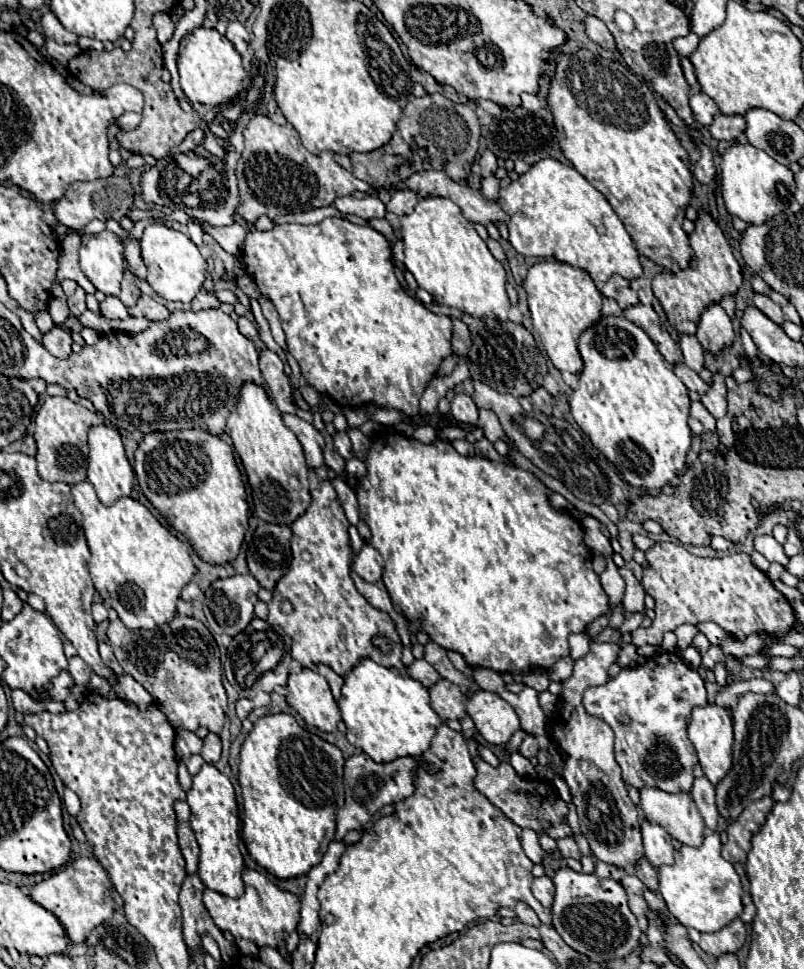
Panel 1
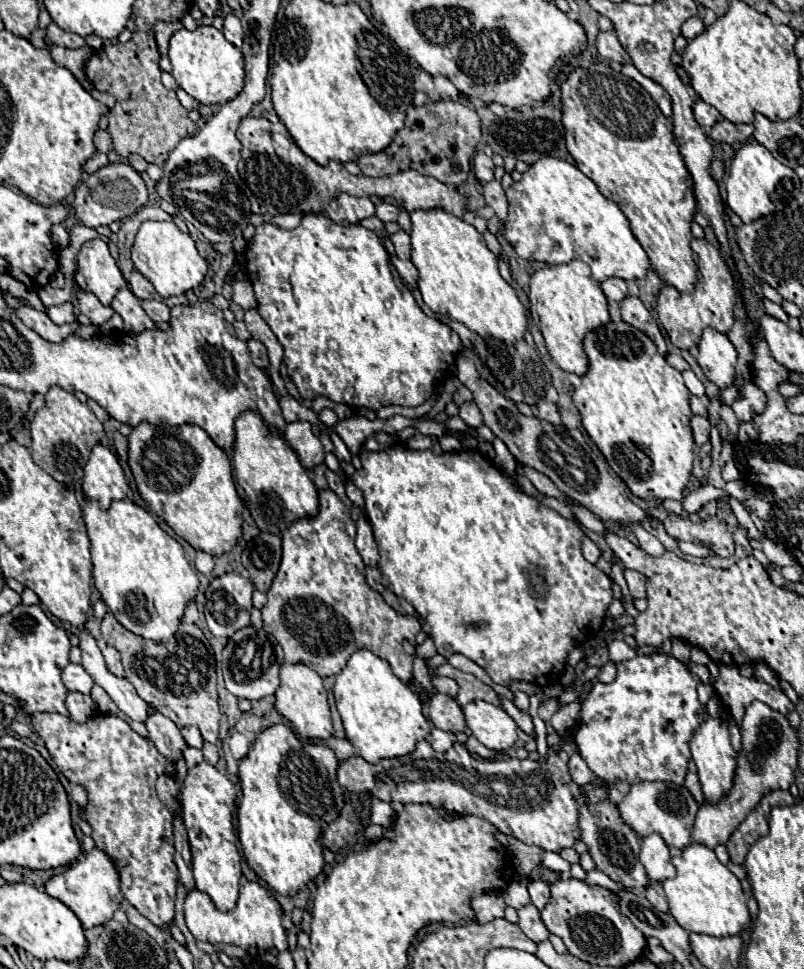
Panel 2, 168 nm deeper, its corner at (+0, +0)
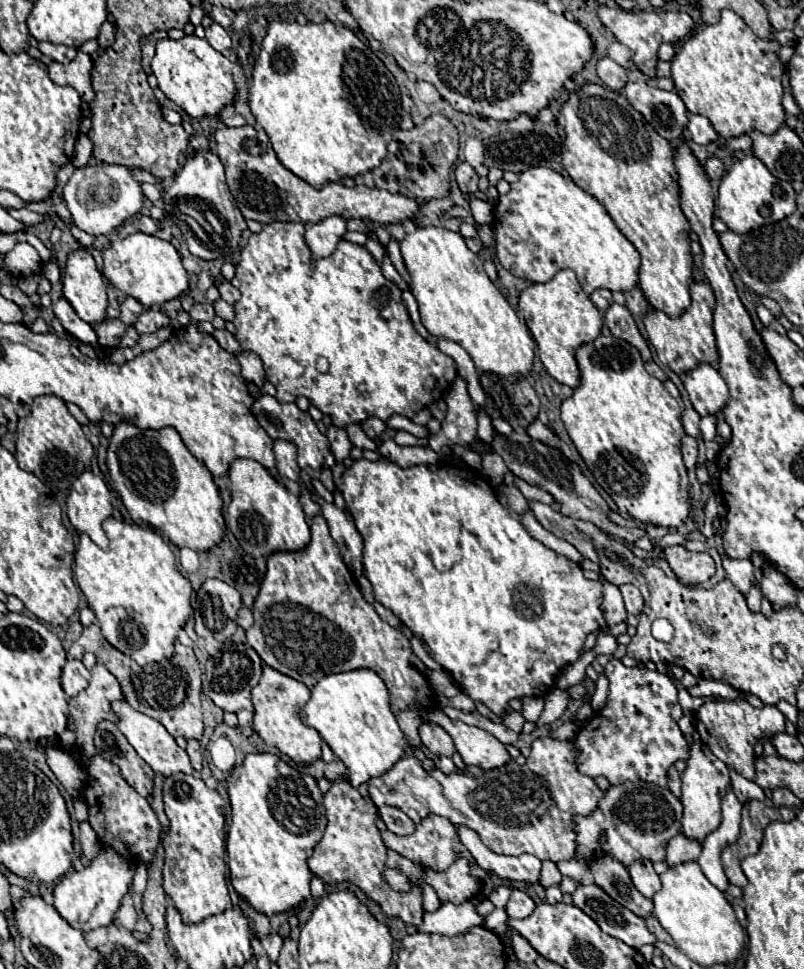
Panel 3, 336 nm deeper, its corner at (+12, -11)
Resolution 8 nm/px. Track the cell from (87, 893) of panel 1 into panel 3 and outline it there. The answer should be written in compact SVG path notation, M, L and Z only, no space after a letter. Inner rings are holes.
M101 847L99 855L91 861L87 869L67 873L57 883L57 887L53 889L53 905L69 925L73 925L83 933L99 927L107 927L113 921L113 915L117 913L121 899L129 891L133 873L135 867L125 857L117 855L113 847Z

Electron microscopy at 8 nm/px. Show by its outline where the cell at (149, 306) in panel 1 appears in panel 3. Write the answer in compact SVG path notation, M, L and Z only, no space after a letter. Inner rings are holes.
M147 309L141 313L141 317L137 319L137 323L133 325L137 329L139 335L143 333L155 333L157 329L161 327L167 327L169 325L169 317L161 311L155 311L155 309Z

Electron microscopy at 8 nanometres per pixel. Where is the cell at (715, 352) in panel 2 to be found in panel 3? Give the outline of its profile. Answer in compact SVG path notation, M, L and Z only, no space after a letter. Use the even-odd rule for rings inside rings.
M699 365L697 369L689 371L683 381L689 401L699 417L715 415L725 407L729 401L729 389L719 371L713 365Z

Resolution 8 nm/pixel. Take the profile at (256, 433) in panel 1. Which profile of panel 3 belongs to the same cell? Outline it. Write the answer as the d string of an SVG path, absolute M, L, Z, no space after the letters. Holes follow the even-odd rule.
M237 459L229 467L231 509L227 509L227 525L239 545L251 557L269 557L273 551L301 551L309 545L309 525L301 509L299 497L275 481L269 471L249 459Z

